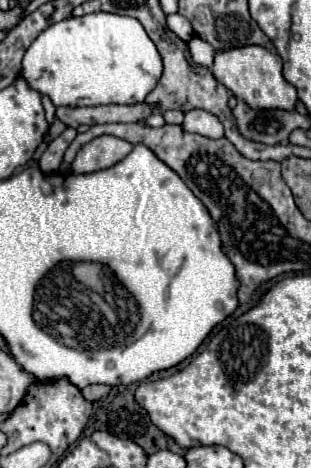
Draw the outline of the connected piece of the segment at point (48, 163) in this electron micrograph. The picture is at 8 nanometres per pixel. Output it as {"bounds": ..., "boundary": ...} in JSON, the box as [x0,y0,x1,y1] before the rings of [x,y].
{"bounds":[40,128,76,174],"boundary":[[[66,128],[56,140],[52,140],[50,144],[48,144],[48,148],[44,150],[44,154],[40,156],[40,170],[44,170],[46,174],[48,172],[56,172],[58,170],[58,166],[60,166],[60,162],[62,162],[62,158],[64,158],[64,152],[66,152],[66,148],[70,146],[70,142],[76,138],[76,130],[74,128]]]}

